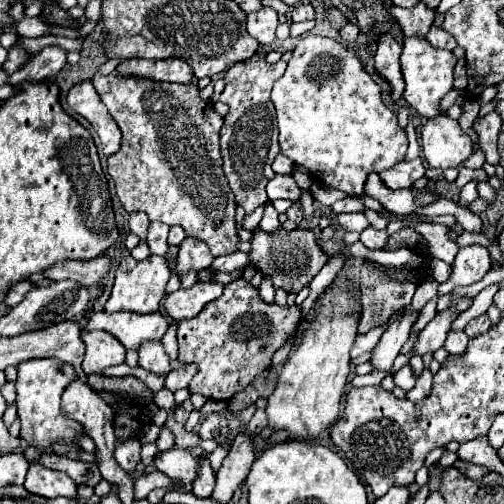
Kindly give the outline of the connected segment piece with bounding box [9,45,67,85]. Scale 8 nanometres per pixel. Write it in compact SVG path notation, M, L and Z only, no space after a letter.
M45 47L43 51L39 51L37 55L33 55L23 67L19 67L13 75L9 75L9 83L41 83L45 79L55 77L63 65L65 65L65 57L67 51L61 47Z

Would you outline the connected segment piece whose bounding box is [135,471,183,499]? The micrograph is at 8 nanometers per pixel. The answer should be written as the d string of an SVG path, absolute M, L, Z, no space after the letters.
M151 471L151 473L145 473L141 475L137 481L135 481L135 499L143 499L149 495L151 489L167 489L167 491L177 491L177 487L183 487L183 483L177 483L173 481L171 477L165 477L161 471Z

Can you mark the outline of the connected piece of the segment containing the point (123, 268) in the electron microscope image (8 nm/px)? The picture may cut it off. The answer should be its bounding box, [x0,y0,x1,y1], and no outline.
[105,257,169,313]

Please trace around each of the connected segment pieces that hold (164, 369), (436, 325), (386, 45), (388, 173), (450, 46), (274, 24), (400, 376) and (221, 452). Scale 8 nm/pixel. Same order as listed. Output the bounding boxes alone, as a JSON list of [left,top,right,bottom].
[[139,341,171,377],[411,299,471,355],[375,33,405,99],[379,157,425,189],[425,27,457,51],[247,7,279,45],[395,365,417,391],[208,444,230,471]]

